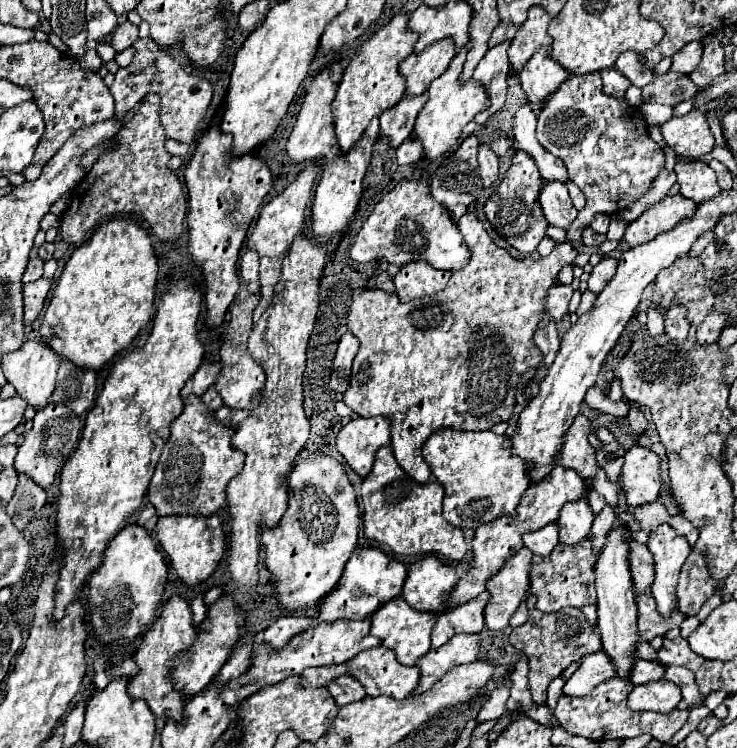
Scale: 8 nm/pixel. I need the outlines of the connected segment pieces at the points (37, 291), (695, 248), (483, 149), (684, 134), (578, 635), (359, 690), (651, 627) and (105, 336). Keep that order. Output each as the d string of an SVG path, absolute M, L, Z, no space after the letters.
M40 278L32 284L24 284L24 324L32 324L40 316L48 290L50 280L46 278Z
M704 232L704 234L700 234L698 238L696 238L696 242L692 244L692 248L690 248L690 256L698 256L708 244L712 242L712 232Z
M488 144L478 146L478 164L480 164L480 176L484 180L484 188L494 188L498 182L498 156Z
M692 110L686 116L674 116L662 124L662 136L666 144L686 158L698 158L714 148L714 136L708 128L706 116L700 110Z
M536 608L530 610L530 618L524 626L514 628L508 636L508 642L522 650L530 658L530 692L532 692L532 702L538 706L546 704L546 690L548 684L558 678L572 662L578 662L586 654L594 654L602 650L602 640L600 632L596 626L592 626L582 610L578 608L562 608L560 612L544 614Z
M340 674L334 680L330 680L326 684L326 690L332 694L332 698L336 700L338 706L346 706L346 704L362 700L366 696L362 684L348 674Z
M652 590L636 592L636 606L638 606L638 632L644 636L646 642L652 642L656 636L664 636L670 628L680 626L684 622L684 614L674 608L670 616L662 616L656 608Z
M110 218L102 222L94 234L78 246L60 274L52 300L40 326L40 338L52 346L58 356L70 358L80 368L102 368L118 352L126 350L134 336L150 322L154 314L154 294L158 278L158 258L148 232L130 218Z

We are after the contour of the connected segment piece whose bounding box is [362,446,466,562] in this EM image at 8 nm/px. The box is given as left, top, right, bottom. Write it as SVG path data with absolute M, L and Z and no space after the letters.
M390 446L376 452L372 472L362 484L362 520L364 534L378 544L390 546L396 554L434 554L460 562L466 554L466 542L460 528L442 516L444 488L438 480L418 484L396 462Z

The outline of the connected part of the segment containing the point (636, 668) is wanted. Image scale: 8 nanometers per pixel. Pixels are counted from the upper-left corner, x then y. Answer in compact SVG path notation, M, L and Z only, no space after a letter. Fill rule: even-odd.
M636 660L632 670L630 670L628 680L632 684L648 684L652 680L660 680L662 676L664 676L664 666L652 664L652 662L646 662L646 660Z

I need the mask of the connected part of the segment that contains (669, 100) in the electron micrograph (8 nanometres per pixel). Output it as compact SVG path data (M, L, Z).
M668 72L658 76L652 84L642 88L644 102L660 102L660 104L678 104L684 100L692 100L698 94L696 84L686 74Z

